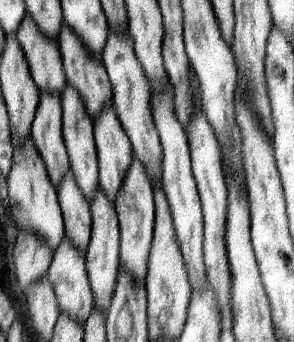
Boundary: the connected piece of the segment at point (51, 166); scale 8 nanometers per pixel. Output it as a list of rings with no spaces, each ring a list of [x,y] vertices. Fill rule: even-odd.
[[[41,91],[40,104],[32,124],[31,138],[35,141],[49,170],[54,187],[69,169],[69,159],[63,140],[62,100],[58,92]]]

